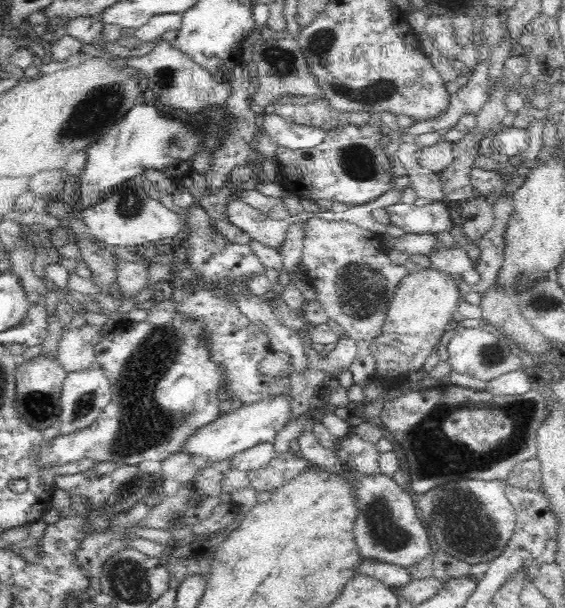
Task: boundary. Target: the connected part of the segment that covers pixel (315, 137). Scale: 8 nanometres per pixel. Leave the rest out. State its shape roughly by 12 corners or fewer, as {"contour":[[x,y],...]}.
{"contour":[[264,113],[264,133],[278,146],[320,144],[324,129],[289,123]]}

